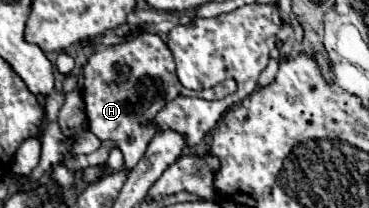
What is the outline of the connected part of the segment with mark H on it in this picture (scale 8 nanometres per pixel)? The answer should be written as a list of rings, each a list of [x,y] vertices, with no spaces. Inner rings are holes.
[[[143,33],[137,39],[123,45],[113,45],[113,47],[105,47],[103,51],[95,51],[87,59],[87,67],[81,83],[81,97],[85,101],[89,131],[95,133],[99,139],[115,141],[117,147],[123,151],[127,169],[135,167],[135,163],[143,157],[143,151],[147,149],[147,143],[157,135],[157,129],[153,125],[143,127],[141,121],[143,119],[153,121],[155,113],[163,107],[163,103],[169,103],[181,93],[191,97],[205,97],[205,99],[223,99],[235,91],[237,91],[237,83],[233,79],[227,79],[223,83],[217,83],[217,87],[201,89],[201,91],[191,91],[183,87],[177,79],[171,51],[161,41],[161,37],[151,33]],[[115,63],[129,65],[131,77],[119,75]]]

